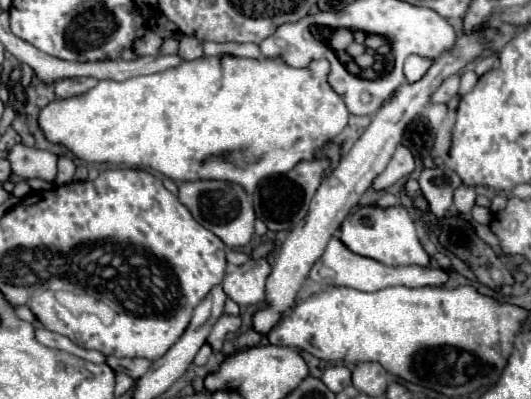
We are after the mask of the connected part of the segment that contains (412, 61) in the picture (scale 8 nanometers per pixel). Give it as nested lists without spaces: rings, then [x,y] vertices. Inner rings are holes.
[[[417,54],[409,56],[409,58],[405,60],[405,66],[403,66],[403,70],[405,70],[405,80],[407,80],[409,84],[419,82],[419,80],[427,74],[429,66],[433,66],[433,58],[421,58],[421,56],[417,56]]]

